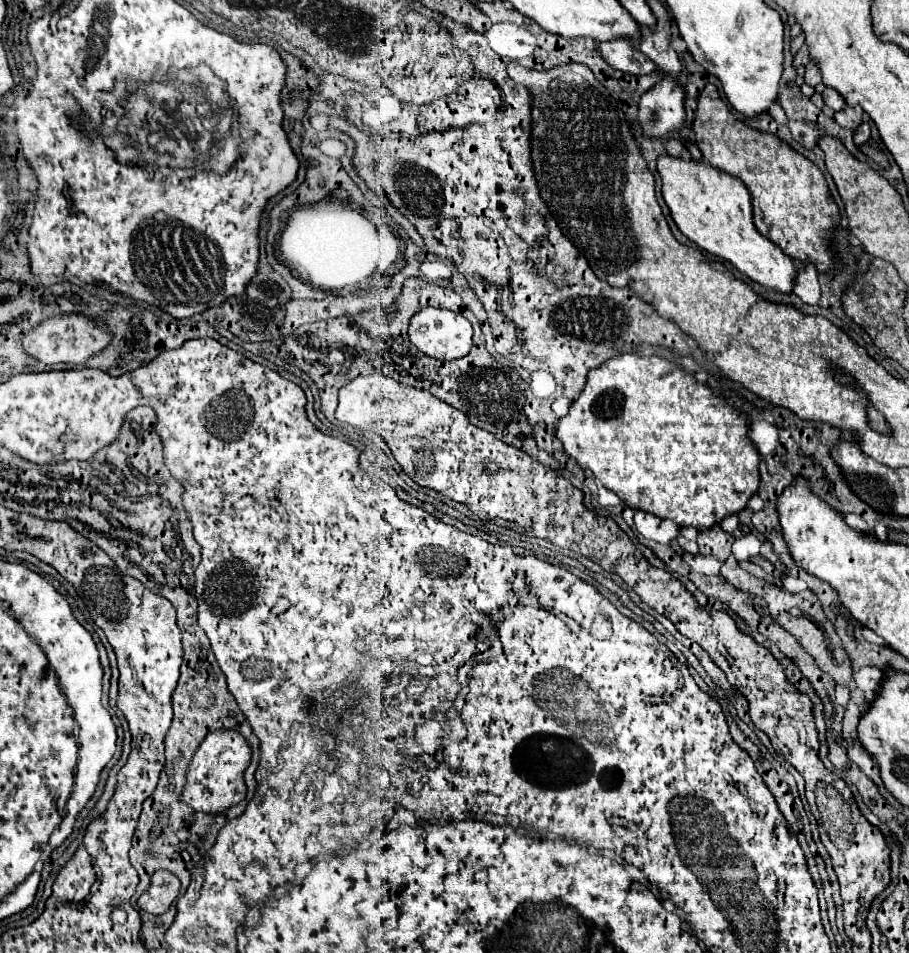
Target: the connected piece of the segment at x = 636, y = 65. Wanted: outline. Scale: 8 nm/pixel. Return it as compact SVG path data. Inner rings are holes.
M629 40L601 42L599 52L613 68L625 74L643 76L643 74L655 72L655 64L641 50L637 50Z

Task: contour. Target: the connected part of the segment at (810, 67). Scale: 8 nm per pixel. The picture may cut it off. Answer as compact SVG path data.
M811 60L811 62L807 64L805 82L807 82L807 84L811 84L811 86L817 86L817 84L821 82L821 70L819 70L819 66L817 66L817 62L815 62L815 60Z

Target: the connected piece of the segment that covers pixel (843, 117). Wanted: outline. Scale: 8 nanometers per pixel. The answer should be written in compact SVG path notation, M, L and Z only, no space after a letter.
M845 106L843 110L835 112L835 120L839 126L845 126L849 130L855 130L859 124L861 124L861 116L863 116L863 110L861 106Z

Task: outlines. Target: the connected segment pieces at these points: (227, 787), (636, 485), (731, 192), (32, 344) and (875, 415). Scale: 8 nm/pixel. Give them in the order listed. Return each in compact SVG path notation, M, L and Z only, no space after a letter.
M237 730L209 732L203 744L197 748L197 754L193 756L193 762L187 770L187 786L183 790L181 802L199 812L209 814L227 812L231 806L237 806L247 794L243 776L249 762L251 762L251 746Z
M619 354L617 358L611 358L611 360L603 362L601 366L589 370L587 382L585 382L585 388L583 388L581 396L571 404L569 414L559 420L559 426L556 428L556 437L563 442L565 452L569 456L573 456L583 470L589 470L599 482L603 482L605 488L613 490L629 508L643 510L643 512L655 514L659 518L669 518L669 520L677 522L679 526L693 526L697 530L705 530L705 528L711 528L711 526L719 524L725 516L741 512L747 506L749 498L753 494L757 494L759 484L761 484L761 474L759 474L761 456L759 456L755 444L749 438L749 422L747 422L747 418L745 416L741 418L741 414L735 408L731 408L721 396L713 394L709 386L699 384L681 366L677 366L677 364L673 364L673 362L665 360L665 358L659 358L659 356L643 358L639 354Z
M659 156L657 170L663 180L661 190L671 218L689 240L699 244L703 250L731 262L753 282L785 294L791 292L793 278L797 276L797 266L777 244L763 238L753 226L751 194L739 178L711 164L685 160L681 156Z
M55 316L55 318L47 318L45 322L41 322L39 326L35 326L25 338L23 338L23 346L25 350L37 358L43 364L57 364L57 362L73 362L73 364L83 364L85 360L89 360L93 354L103 350L103 344L109 342L111 332L103 326L103 324L93 324L93 320L83 318L83 316Z
M869 406L869 408L867 408L867 422L869 422L869 428L877 430L879 434L891 434L891 430L889 430L889 424L887 424L885 416L883 416L883 414L879 414L873 406Z

